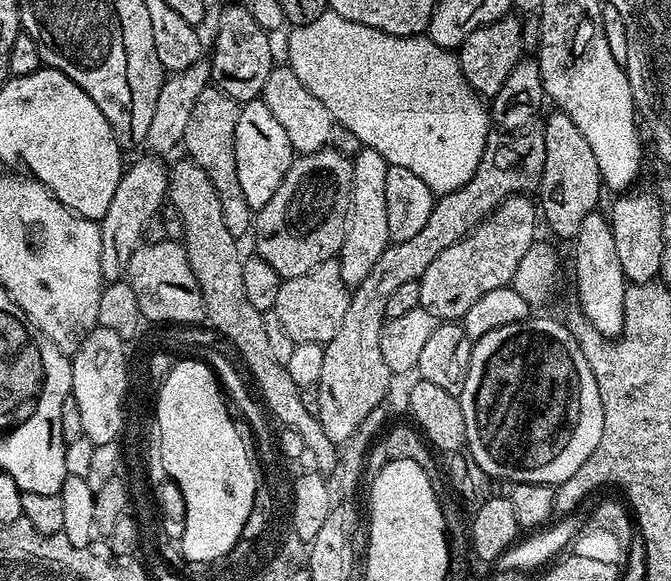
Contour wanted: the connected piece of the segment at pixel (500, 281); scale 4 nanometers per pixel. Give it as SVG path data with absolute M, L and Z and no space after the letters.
M531 195L511 196L502 201L469 236L442 250L426 274L420 276L420 307L431 312L440 322L463 321L466 310L489 290L509 287L516 279L522 254L537 243L538 204Z

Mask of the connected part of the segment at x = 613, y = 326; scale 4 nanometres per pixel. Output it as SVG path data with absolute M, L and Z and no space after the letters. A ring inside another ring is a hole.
M597 210L582 218L578 234L574 237L576 244L572 248L572 272L576 275L576 300L580 303L579 311L603 336L619 337L624 329L624 303L629 281L622 274L622 266L614 247L614 230L612 221L603 211Z

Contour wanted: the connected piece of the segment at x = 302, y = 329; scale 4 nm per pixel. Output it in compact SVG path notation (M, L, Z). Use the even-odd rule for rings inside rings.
M330 259L314 266L314 270L306 274L298 274L298 278L281 279L279 283L280 289L276 292L276 320L281 330L289 336L289 341L292 344L328 344L330 338L338 334L338 326L342 326L350 295L349 285L345 284L340 273L339 263Z

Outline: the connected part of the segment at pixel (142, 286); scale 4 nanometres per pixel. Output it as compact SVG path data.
M172 238L161 239L157 244L141 243L134 250L126 269L127 287L134 290L140 312L154 317L157 325L180 323L196 326L196 323L204 320L204 303L202 290L198 290L198 278L194 278L194 270L190 270L183 243Z

